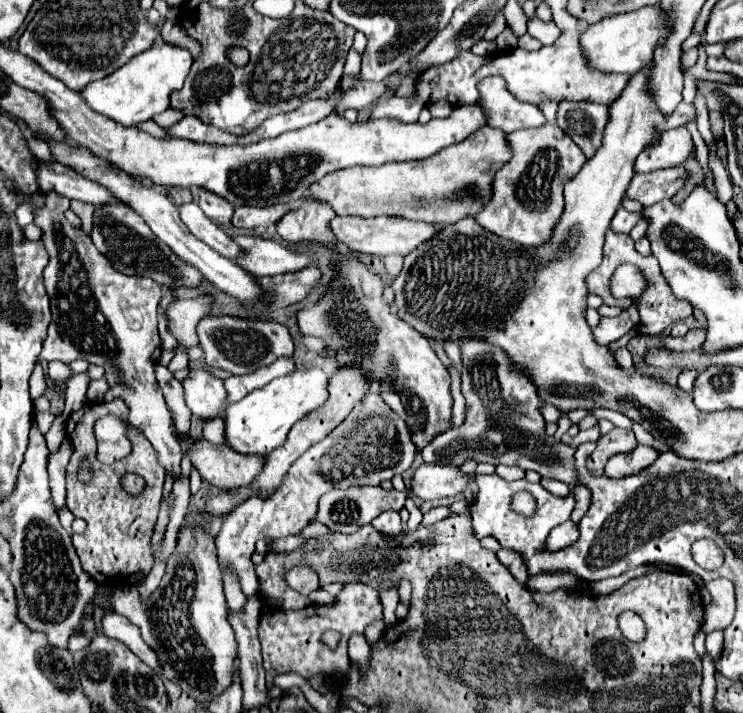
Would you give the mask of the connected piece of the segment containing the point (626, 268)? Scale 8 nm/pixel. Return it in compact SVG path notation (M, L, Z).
M624 264L616 270L616 274L612 276L612 286L618 292L626 292L626 294L640 294L640 290L644 290L644 278L640 274L640 270L636 270L636 266L632 264Z

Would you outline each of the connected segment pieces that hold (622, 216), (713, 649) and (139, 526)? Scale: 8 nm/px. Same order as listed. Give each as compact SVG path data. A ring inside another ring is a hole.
M620 206L618 212L616 212L616 216L612 218L610 228L616 230L616 232L624 232L624 234L628 234L628 232L636 226L636 222L638 222L640 218L642 218L642 212L640 212L640 214L636 214L636 212L628 212L628 210L624 210L624 208Z
M714 630L706 634L706 650L710 652L710 656L716 660L716 654L720 652L722 646L722 630Z
M114 398L110 402L92 404L86 402L78 412L70 416L66 422L68 426L68 438L74 446L70 464L68 464L68 480L66 480L66 506L76 516L86 520L88 528L84 534L74 534L72 542L76 552L80 554L82 568L102 586L118 588L118 586L136 586L140 580L148 576L148 572L154 566L152 550L150 550L150 538L154 532L154 524L158 518L158 508L162 497L165 472L157 460L157 454L144 434L140 434L138 428L128 426L126 438L132 442L132 452L114 462L114 464L102 464L94 456L94 432L92 426L102 416L128 416L128 406L122 398ZM88 462L94 470L92 480L82 482L78 478L80 466ZM124 472L138 472L145 481L146 488L140 496L128 496L122 486L120 478Z

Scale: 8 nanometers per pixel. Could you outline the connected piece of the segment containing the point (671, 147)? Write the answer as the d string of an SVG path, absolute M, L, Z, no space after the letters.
M686 126L666 130L658 144L648 146L640 152L634 170L636 172L652 172L660 168L670 168L686 162L696 152L694 140Z

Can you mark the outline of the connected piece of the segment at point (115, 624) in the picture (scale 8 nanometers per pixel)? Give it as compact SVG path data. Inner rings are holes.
M108 612L102 620L102 626L104 626L104 634L110 636L110 638L118 638L122 642L128 642L130 648L152 668L160 674L160 662L158 662L158 656L152 648L148 648L148 644L140 638L140 630L136 630L136 626L132 622L128 622L128 618L124 618L122 614L116 614L116 612Z

